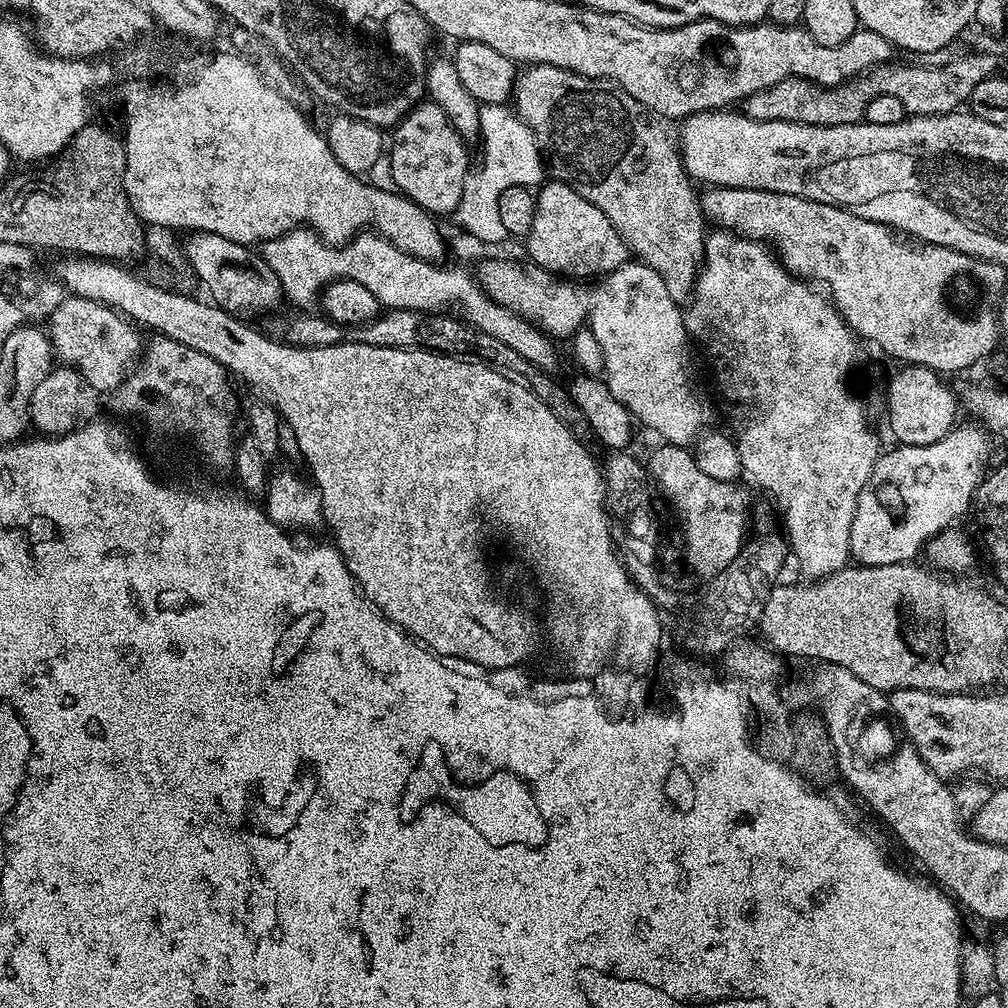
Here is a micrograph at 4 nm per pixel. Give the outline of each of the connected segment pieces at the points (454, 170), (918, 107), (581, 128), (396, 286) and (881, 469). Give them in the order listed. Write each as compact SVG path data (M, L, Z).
M421 102L413 108L399 124L395 125L397 144L390 151L390 163L392 165L392 183L398 189L400 195L413 200L421 210L433 217L451 217L455 213L458 202L464 193L464 182L470 175L468 169L468 152L465 141L461 139L458 130L447 120L436 104Z
M988 52L977 56L960 56L941 68L927 68L924 64L896 64L889 62L871 68L863 76L838 84L834 88L823 88L815 80L803 80L788 76L782 82L766 90L758 90L746 101L746 114L755 120L770 122L785 120L810 126L842 126L858 124L864 120L864 111L869 100L882 94L894 94L902 102L908 116L942 116L957 111L963 102L971 101L974 86L986 78L997 75L1000 60Z
M549 64L525 67L517 75L514 111L534 134L551 175L582 194L590 206L598 206L598 210L610 218L614 230L618 230L629 249L635 255L637 252L640 255L637 257L666 282L666 290L670 290L674 303L683 305L692 295L700 265L704 262L706 217L701 197L692 189L694 181L684 171L677 145L660 125L663 123L642 102L616 84L577 76Z
M301 226L284 236L263 241L263 248L262 259L277 276L283 295L300 307L297 309L311 309L308 307L317 303L318 293L332 281L353 280L366 286L366 290L370 290L385 309L440 314L447 309L444 308L447 304L456 300L455 311L467 323L491 337L502 339L507 345L518 346L522 350L528 348L528 352L550 352L555 348L551 339L535 325L491 300L473 273L471 276L460 268L443 268L443 263L414 258L371 230L361 231L343 246L333 246Z
M957 423L956 427L946 434L946 438L938 438L938 442L930 446L900 444L889 452L887 449L878 457L874 470L859 495L851 527L851 559L857 565L890 566L915 561L916 555L925 551L929 540L933 540L940 532L949 531L959 516L964 516L967 512L969 515L976 488L989 467L988 455L992 452L994 440L979 423L967 423Z

